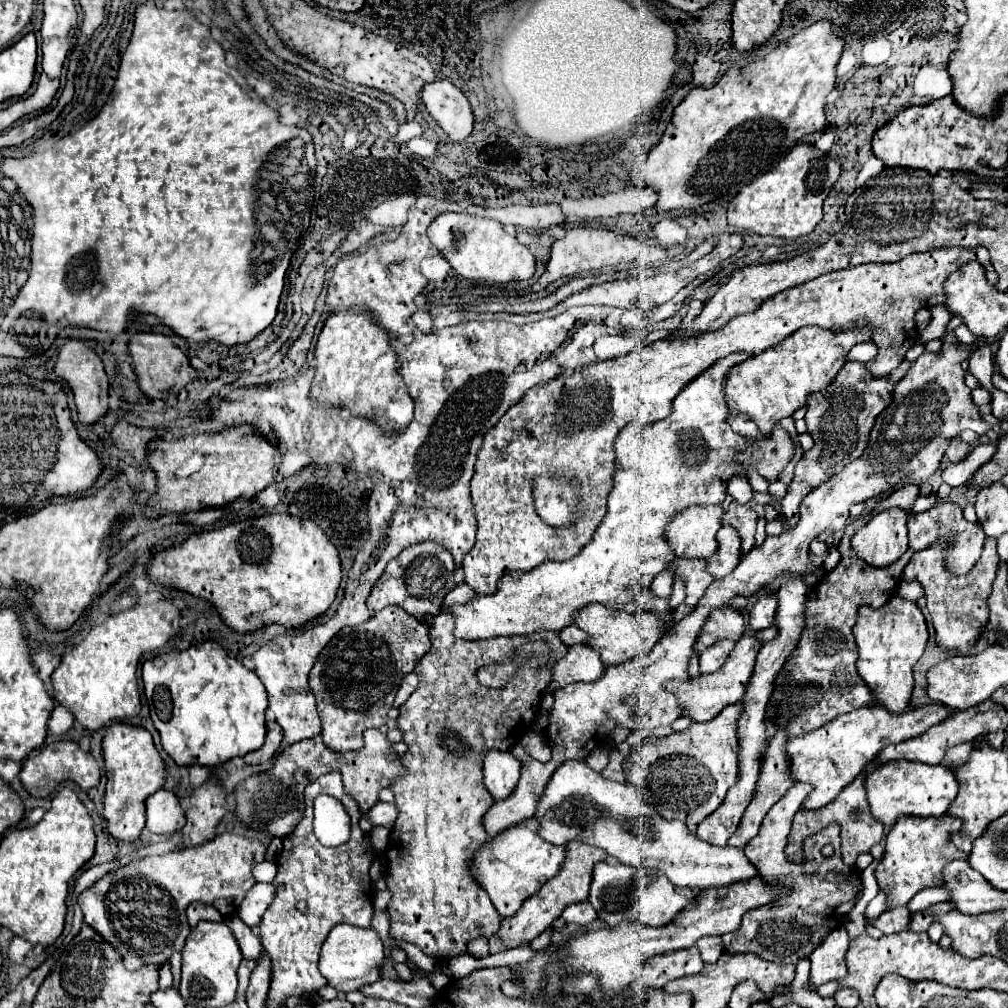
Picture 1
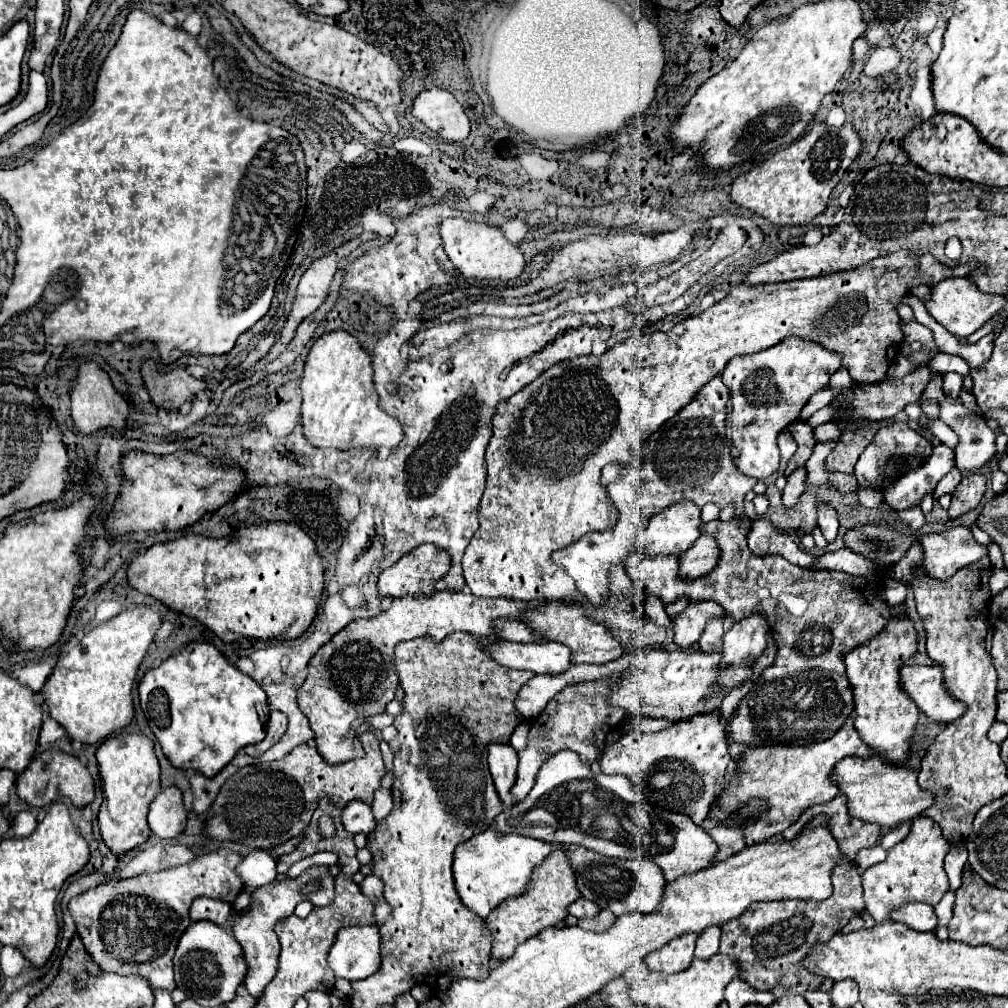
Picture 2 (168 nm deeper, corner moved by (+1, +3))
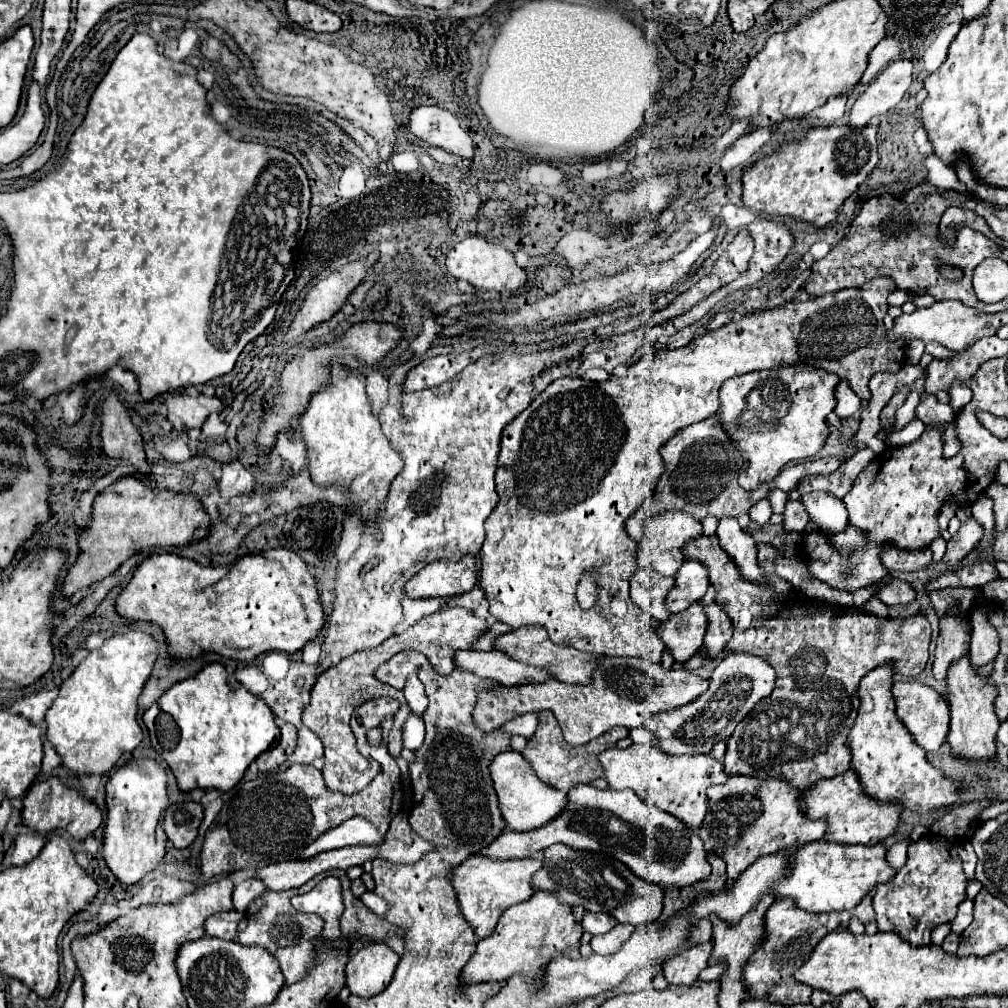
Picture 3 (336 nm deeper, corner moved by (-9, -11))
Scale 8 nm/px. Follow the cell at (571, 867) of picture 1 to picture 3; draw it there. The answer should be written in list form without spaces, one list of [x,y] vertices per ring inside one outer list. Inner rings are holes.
[[[538,892],[530,900],[512,906],[500,916],[500,922],[492,936],[476,944],[474,956],[462,970],[460,984],[482,984],[482,982],[506,982],[514,974],[538,974],[544,962],[550,962],[554,954],[570,954],[572,958],[580,956],[580,936],[584,908],[572,908],[558,902],[554,894]]]

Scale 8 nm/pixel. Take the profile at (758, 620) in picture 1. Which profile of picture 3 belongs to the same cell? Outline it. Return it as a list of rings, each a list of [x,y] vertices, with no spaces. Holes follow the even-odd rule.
[[[728,654],[714,668],[710,686],[702,698],[696,698],[678,710],[664,710],[662,714],[654,714],[654,718],[650,718],[644,728],[650,732],[652,744],[666,754],[708,754],[716,742],[728,740],[732,736],[738,722],[744,720],[756,702],[770,696],[774,690],[774,680],[774,668],[766,660],[752,654]]]

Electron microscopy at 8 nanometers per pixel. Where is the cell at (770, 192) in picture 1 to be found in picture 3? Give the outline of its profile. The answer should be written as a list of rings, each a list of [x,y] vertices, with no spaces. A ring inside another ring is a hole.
[[[816,126],[816,128],[810,128],[806,132],[806,136],[800,140],[782,142],[778,152],[756,160],[746,170],[746,174],[742,176],[742,184],[744,184],[742,202],[744,202],[744,206],[764,212],[764,214],[794,216],[798,220],[806,220],[818,228],[824,228],[838,216],[844,200],[850,198],[858,190],[858,186],[874,170],[876,164],[878,164],[876,126],[864,126],[864,128]]]

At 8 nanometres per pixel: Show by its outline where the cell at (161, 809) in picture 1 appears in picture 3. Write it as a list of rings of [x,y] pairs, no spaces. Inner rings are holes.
[[[192,800],[178,802],[166,810],[162,818],[162,828],[176,848],[188,848],[198,836],[202,818],[204,818],[202,804],[196,804]]]

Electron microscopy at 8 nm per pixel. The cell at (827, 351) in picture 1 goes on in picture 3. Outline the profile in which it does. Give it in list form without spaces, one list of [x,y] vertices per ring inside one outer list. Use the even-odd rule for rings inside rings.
[[[796,364],[748,372],[722,384],[720,408],[716,414],[730,440],[748,460],[748,468],[738,480],[744,490],[754,490],[762,482],[774,480],[784,466],[800,462],[802,458],[812,458],[824,446],[830,434],[826,414],[836,406],[834,388],[838,382],[840,378],[830,372]]]

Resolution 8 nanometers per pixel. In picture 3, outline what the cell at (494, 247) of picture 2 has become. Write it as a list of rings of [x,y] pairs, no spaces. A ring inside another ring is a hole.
[[[470,236],[458,242],[446,256],[446,268],[454,278],[468,280],[474,288],[482,288],[482,290],[512,294],[526,284],[526,272],[516,266],[514,256],[506,248],[490,244],[478,236]]]

